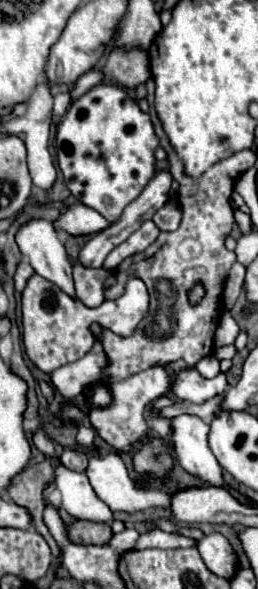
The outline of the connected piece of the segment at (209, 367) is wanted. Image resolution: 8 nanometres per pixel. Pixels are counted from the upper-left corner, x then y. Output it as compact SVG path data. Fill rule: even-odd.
M207 356L207 358L199 360L195 368L203 378L215 378L219 374L219 360L215 356Z

